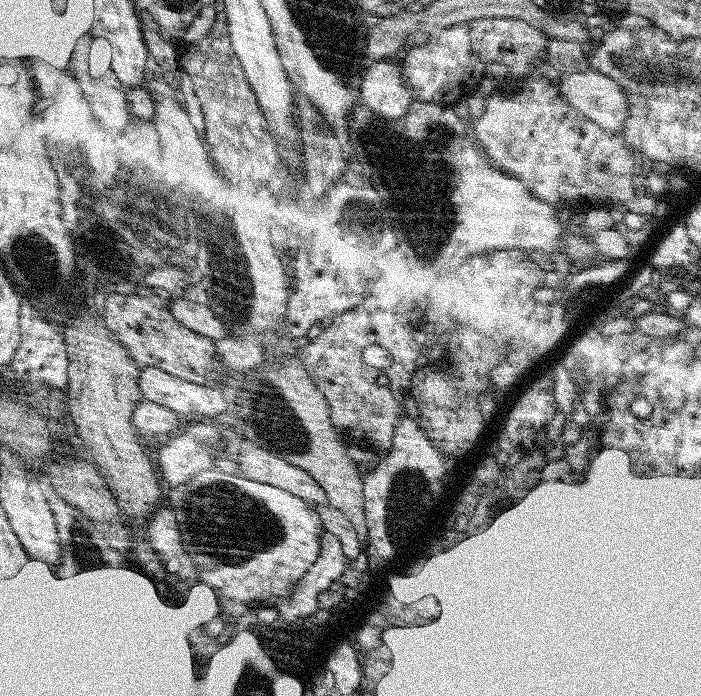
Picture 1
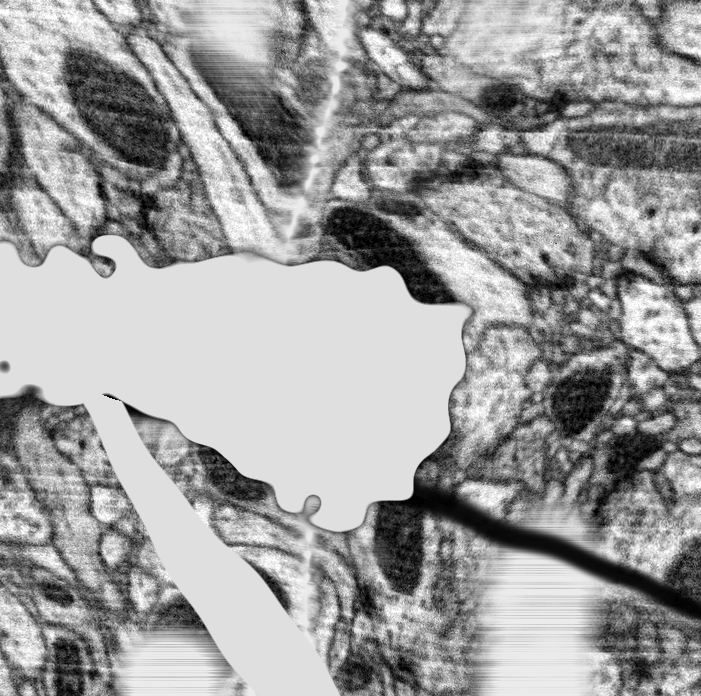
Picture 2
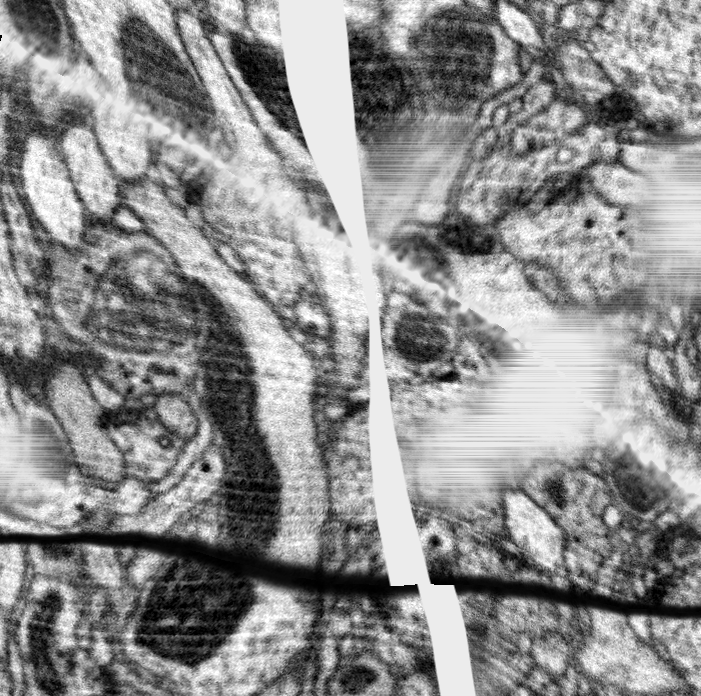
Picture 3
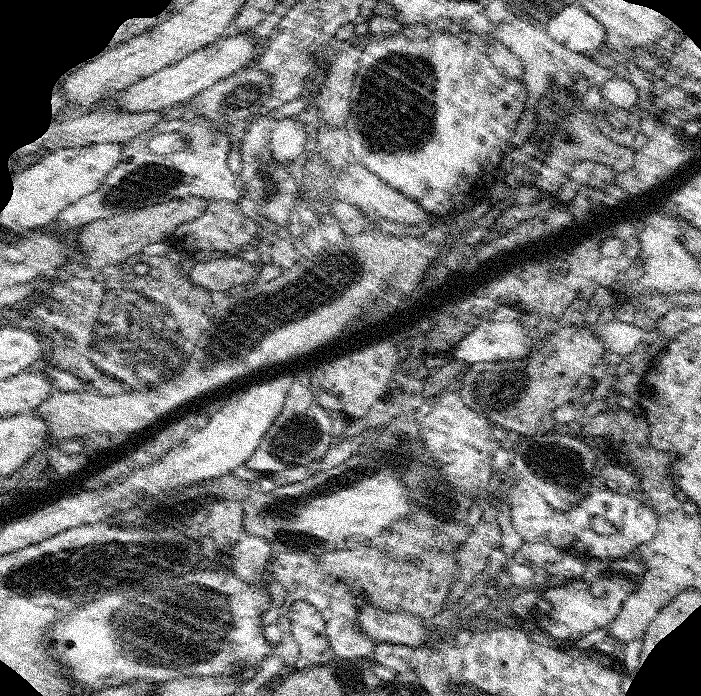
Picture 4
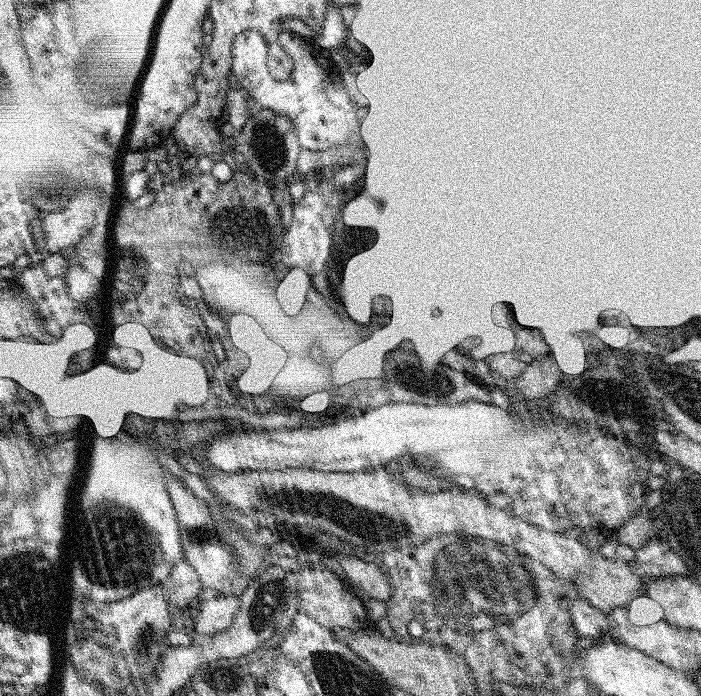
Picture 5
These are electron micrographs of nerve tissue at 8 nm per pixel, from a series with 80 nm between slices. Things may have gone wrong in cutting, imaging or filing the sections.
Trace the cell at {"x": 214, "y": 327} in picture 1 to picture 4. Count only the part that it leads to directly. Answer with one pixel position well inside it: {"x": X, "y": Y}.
{"x": 226, "y": 274}

